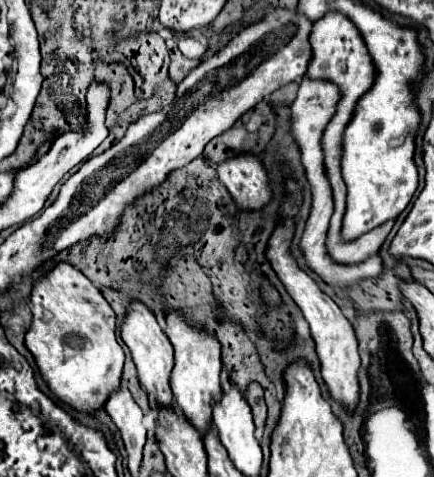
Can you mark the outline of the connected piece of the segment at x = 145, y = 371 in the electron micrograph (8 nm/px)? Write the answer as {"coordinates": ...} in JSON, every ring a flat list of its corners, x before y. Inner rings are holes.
{"coordinates":[[130,300,128,308,126,308,126,318,120,326,120,338,130,348,134,364,138,368,140,384,148,392,152,402,158,402,158,404,164,404,164,406,172,404,174,396,172,396,172,390,170,390,170,372,172,372,172,366,174,366,174,350,172,350,172,344,168,342,166,334,158,326,158,322,156,322,156,318,154,318,154,314,150,312,148,306,144,306,142,302]]}

